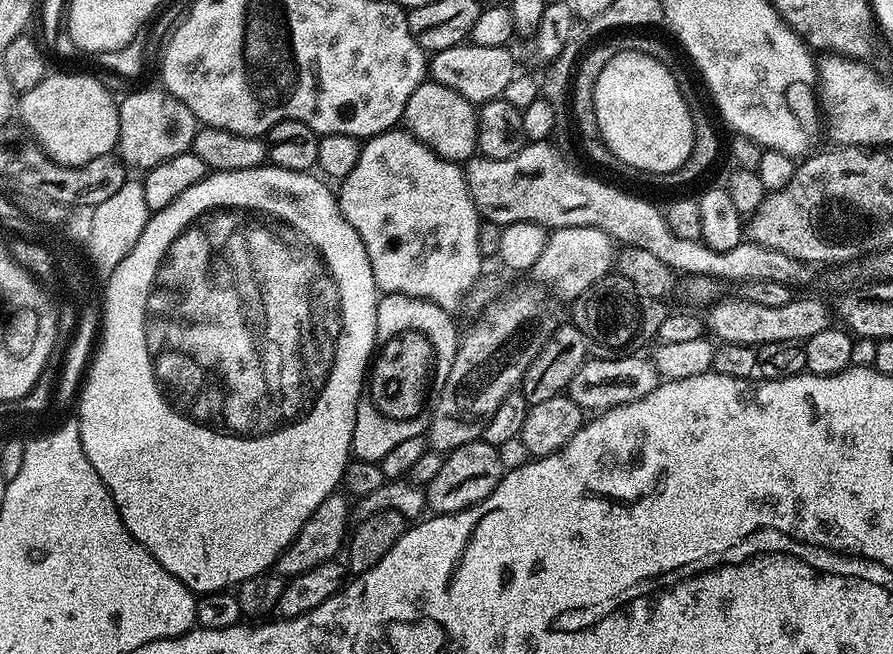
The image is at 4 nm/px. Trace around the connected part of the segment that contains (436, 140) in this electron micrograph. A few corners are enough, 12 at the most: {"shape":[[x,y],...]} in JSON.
{"shape":[[425,82],[402,124],[442,158],[478,152],[477,105]]}

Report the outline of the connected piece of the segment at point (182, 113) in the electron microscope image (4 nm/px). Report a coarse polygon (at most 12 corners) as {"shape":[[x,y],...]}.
{"shape":[[163,87],[118,104],[118,155],[147,170],[191,149],[196,116]]}

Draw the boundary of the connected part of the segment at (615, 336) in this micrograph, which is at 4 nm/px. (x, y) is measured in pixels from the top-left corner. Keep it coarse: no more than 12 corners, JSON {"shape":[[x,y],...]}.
{"shape":[[619,274],[575,297],[602,360],[653,343],[670,308]]}

